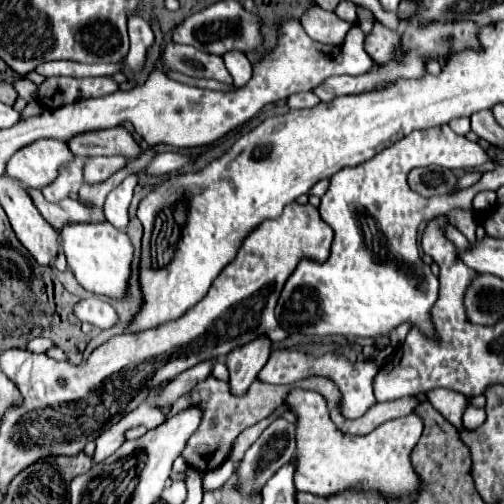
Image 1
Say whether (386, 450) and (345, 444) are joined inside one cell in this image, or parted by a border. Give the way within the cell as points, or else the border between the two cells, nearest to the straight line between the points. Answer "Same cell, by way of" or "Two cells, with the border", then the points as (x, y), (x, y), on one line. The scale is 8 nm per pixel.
Same cell, by way of (377, 459)

